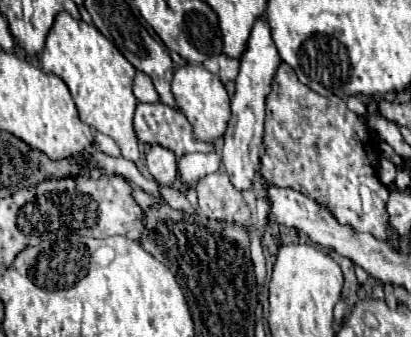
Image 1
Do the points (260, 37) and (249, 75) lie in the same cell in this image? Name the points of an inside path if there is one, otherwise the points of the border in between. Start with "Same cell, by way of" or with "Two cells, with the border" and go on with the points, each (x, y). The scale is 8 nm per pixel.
Same cell, by way of (256, 73)

